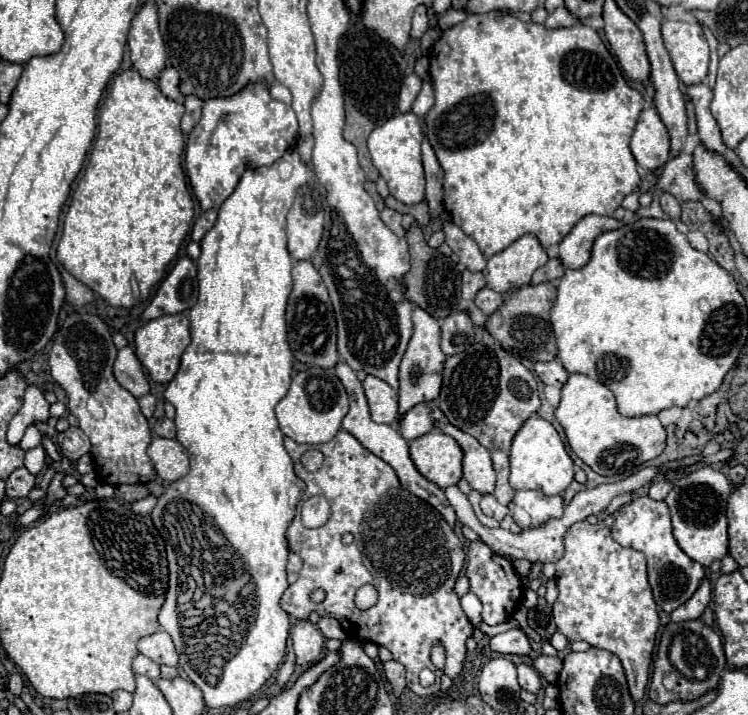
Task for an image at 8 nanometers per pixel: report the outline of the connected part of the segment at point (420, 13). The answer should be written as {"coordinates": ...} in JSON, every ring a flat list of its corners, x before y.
{"coordinates":[[417,8,415,16,413,16,413,30,411,30,411,38,419,40,423,36,423,32,427,30,427,14,425,8]]}

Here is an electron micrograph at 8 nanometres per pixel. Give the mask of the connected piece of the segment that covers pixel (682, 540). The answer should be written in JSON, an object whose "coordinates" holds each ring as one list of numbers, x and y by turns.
{"coordinates":[[701,466,697,470,679,474,673,480,673,488,665,498,665,504,671,512,673,536,681,550,697,560,701,566,709,566,713,560,727,556,727,498,731,494,731,482,725,474,711,466]]}

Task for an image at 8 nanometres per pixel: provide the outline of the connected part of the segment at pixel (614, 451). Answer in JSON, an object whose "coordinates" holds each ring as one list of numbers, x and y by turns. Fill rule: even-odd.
{"coordinates":[[569,374,569,380,561,388,561,402,555,408,555,418,563,426,571,450,601,476,631,474,635,466,657,458,665,448,665,428,657,416,621,416,613,392,605,384,583,374]]}

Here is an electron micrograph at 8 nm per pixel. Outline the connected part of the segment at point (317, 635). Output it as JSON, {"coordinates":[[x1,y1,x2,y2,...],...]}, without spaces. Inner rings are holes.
{"coordinates":[[297,620,291,632,295,664,313,664,323,656,323,634,309,620]]}

